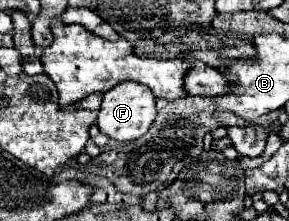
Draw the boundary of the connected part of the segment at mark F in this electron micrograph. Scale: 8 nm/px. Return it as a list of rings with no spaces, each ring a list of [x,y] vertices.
[[[120,83],[112,87],[112,91],[104,93],[96,125],[110,139],[126,143],[142,137],[150,129],[154,117],[156,117],[156,97],[152,95],[152,91],[140,83]]]

